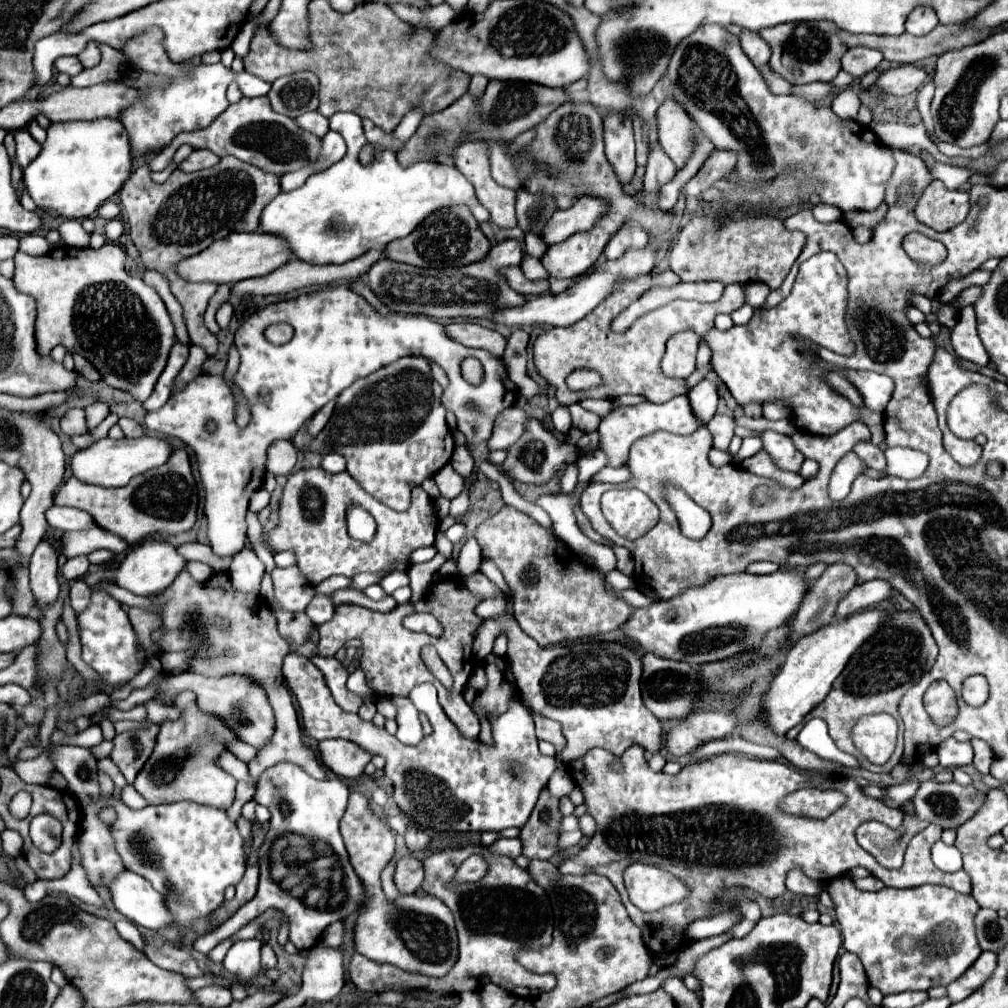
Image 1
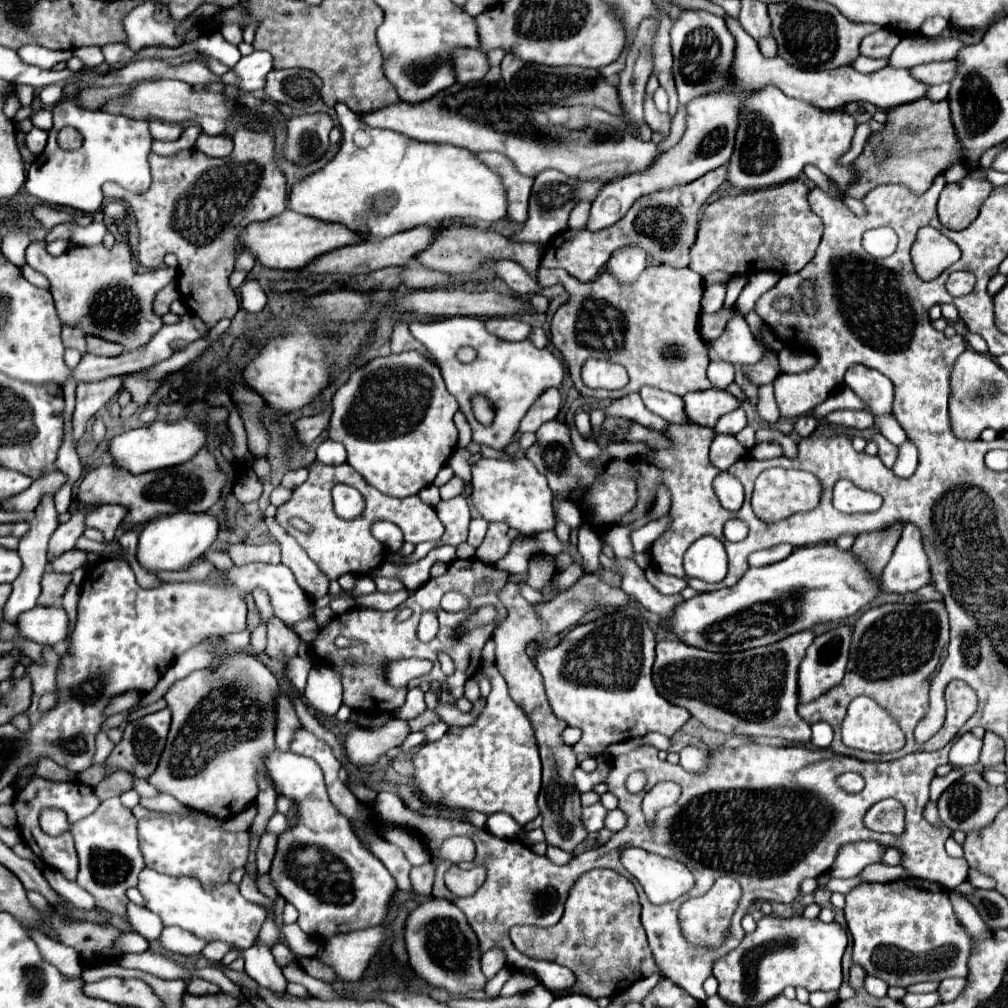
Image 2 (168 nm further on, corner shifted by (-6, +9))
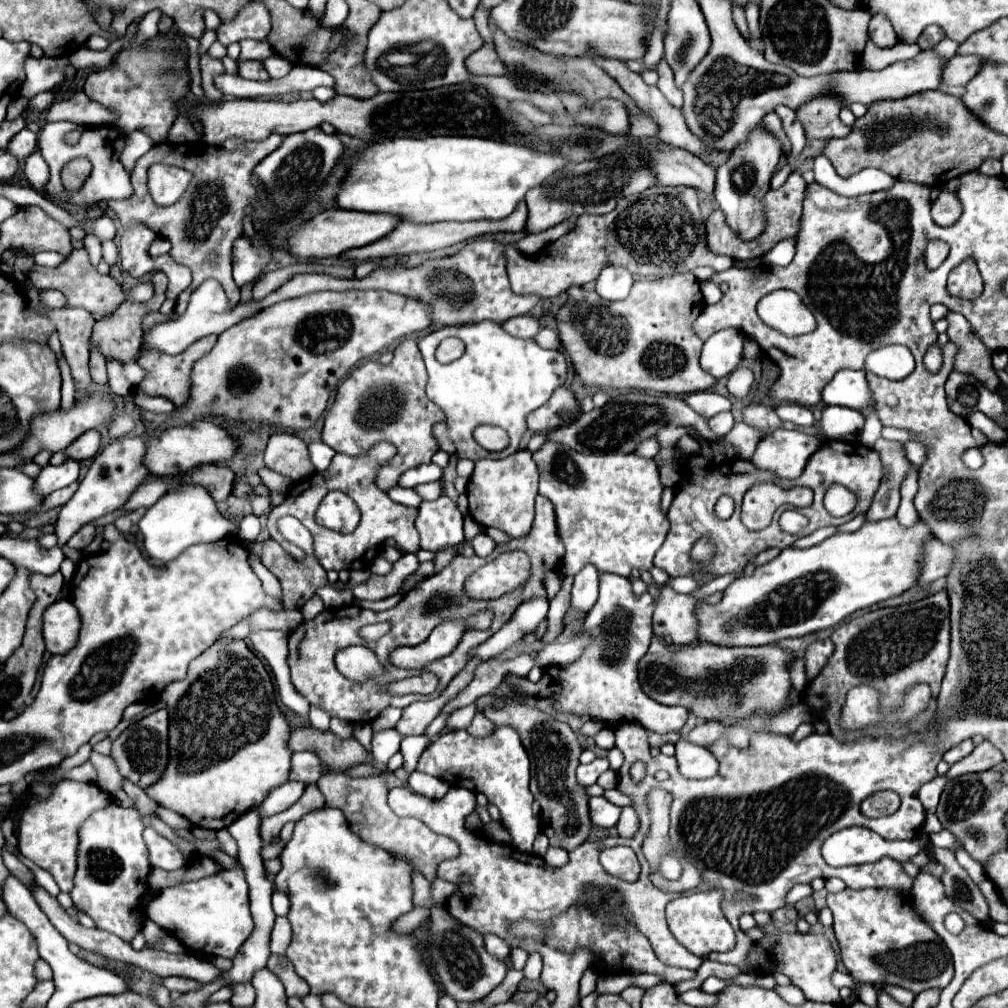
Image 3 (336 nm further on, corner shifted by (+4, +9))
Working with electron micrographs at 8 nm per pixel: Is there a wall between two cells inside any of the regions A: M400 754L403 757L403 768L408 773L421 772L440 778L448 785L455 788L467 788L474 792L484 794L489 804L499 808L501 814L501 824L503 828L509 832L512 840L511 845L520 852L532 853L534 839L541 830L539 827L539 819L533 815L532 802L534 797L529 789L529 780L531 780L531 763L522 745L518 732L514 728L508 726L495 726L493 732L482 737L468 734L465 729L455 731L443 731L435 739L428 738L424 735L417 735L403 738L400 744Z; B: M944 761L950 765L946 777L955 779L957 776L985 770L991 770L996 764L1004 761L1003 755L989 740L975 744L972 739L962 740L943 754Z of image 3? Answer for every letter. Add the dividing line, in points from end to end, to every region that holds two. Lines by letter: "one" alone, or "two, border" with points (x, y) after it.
A: two, border (432, 740), (421, 752), (415, 765), (415, 770)
B: two, border (975, 744), (965, 756), (950, 765)

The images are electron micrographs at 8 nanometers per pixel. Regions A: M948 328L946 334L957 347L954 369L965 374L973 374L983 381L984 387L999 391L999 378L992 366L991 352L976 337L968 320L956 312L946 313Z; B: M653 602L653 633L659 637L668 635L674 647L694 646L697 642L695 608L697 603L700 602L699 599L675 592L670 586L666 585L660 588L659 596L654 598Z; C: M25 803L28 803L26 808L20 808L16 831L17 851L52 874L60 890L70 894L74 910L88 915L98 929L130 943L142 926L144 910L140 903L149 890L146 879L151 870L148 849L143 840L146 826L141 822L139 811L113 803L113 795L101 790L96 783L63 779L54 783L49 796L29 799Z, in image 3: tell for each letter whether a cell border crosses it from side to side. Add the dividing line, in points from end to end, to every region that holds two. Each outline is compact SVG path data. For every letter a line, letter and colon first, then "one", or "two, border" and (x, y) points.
A: one
B: one
C: two, border (112, 803), (96, 809), (76, 831), (76, 864), (73, 885), (69, 893)

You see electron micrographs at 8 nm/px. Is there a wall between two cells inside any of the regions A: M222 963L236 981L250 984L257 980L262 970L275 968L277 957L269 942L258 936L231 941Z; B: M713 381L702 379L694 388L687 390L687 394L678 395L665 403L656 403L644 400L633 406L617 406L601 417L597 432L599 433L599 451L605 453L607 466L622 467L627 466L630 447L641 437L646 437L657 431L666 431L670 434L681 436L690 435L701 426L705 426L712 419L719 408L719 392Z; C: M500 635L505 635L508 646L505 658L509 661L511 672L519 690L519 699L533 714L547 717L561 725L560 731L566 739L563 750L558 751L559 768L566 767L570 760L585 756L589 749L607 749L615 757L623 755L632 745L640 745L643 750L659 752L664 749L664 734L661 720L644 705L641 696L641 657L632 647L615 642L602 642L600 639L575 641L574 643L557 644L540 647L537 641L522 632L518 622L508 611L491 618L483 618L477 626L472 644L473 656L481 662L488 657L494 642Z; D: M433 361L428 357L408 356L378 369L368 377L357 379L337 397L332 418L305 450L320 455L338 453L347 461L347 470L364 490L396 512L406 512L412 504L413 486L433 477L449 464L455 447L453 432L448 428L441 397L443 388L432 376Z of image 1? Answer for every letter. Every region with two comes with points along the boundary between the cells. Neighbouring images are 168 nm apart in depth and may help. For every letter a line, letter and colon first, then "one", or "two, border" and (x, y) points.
A: two, border (263, 941), (260, 948), (260, 967), (262, 969)
B: two, border (687, 394), (691, 413), (701, 425)
C: one
D: one

